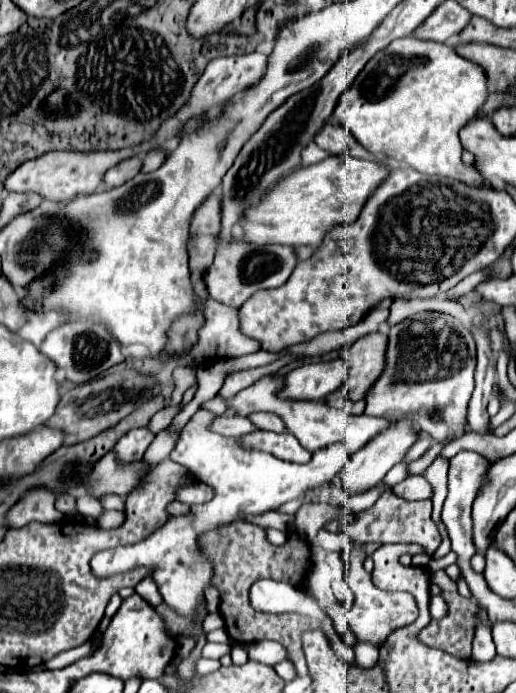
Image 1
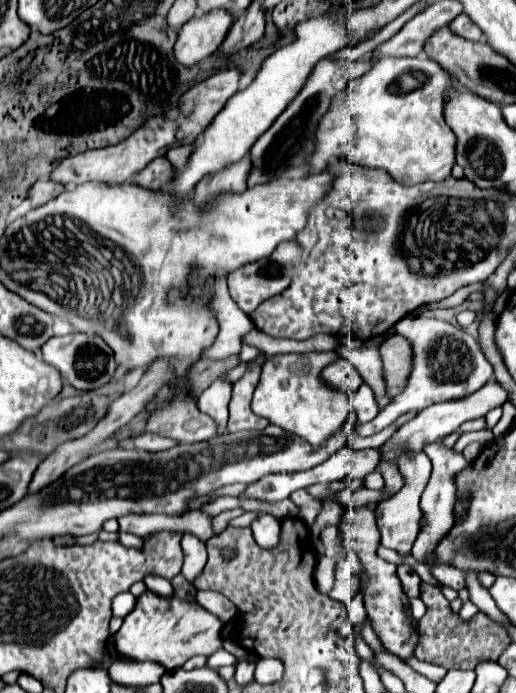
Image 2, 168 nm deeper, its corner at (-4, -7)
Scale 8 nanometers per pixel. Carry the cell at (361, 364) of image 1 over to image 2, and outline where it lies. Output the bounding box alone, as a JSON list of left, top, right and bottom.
[380,334,412,398]

